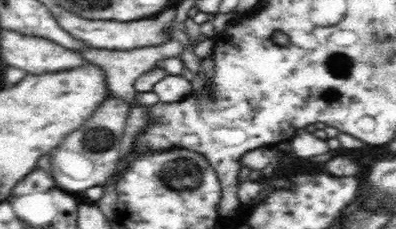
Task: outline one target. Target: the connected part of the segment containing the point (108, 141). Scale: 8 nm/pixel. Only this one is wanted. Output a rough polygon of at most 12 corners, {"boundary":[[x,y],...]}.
{"boundary":[[111,94],[49,154],[76,195],[116,169],[132,107]]}

